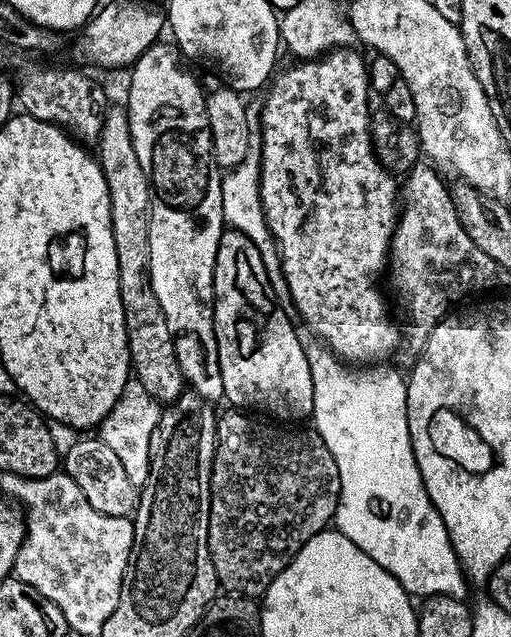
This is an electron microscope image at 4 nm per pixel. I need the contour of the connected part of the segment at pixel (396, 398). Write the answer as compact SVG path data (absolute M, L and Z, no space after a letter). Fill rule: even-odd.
M311 341L306 344L307 360L309 361L309 369L313 377L313 427L318 431L319 436L325 441L325 445L329 449L329 453L333 453L333 461L337 461L337 473L339 474L339 504L335 510L333 520L334 526L345 537L349 537L349 541L353 541L353 545L360 547L365 553L369 553L369 557L373 557L373 561L377 561L377 565L381 565L381 569L388 571L394 579L401 584L407 594L412 597L430 597L432 595L448 595L454 599L466 600L469 584L463 575L461 565L455 556L453 545L449 541L449 533L445 529L445 521L441 521L441 513L437 513L437 509L433 505L433 501L429 501L429 493L425 493L425 485L421 481L421 473L417 469L417 461L413 457L413 445L409 437L409 421L407 420L407 379L399 371L375 371L379 369L356 369L354 366L348 365L331 352L330 347L319 341Z

